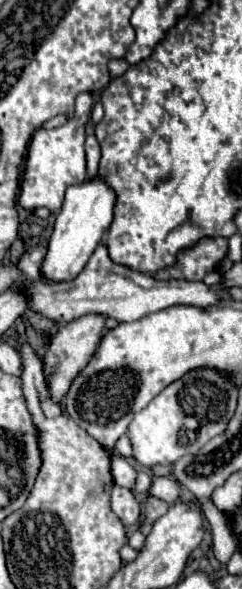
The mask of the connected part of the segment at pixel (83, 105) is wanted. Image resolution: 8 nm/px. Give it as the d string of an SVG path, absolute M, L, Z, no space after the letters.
M81 92L75 100L75 114L69 118L63 126L45 130L39 128L33 134L33 140L27 150L27 160L25 160L25 172L23 172L23 182L21 182L21 194L19 194L19 204L25 210L37 210L41 206L49 208L51 212L57 212L61 208L63 196L67 186L81 184L87 178L87 168L85 168L85 150L83 150L83 140L85 140L85 126L91 118L91 108L93 108L93 98L87 92Z

